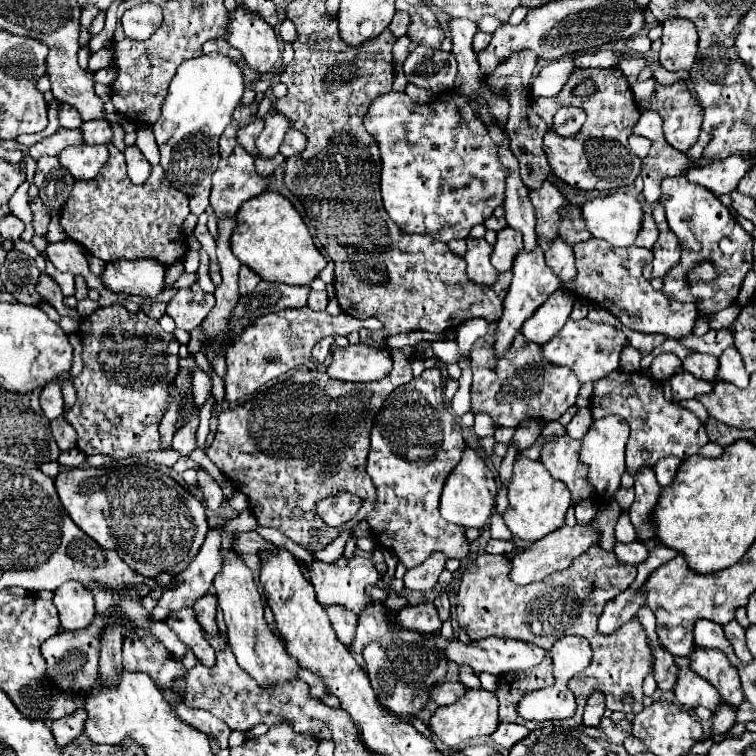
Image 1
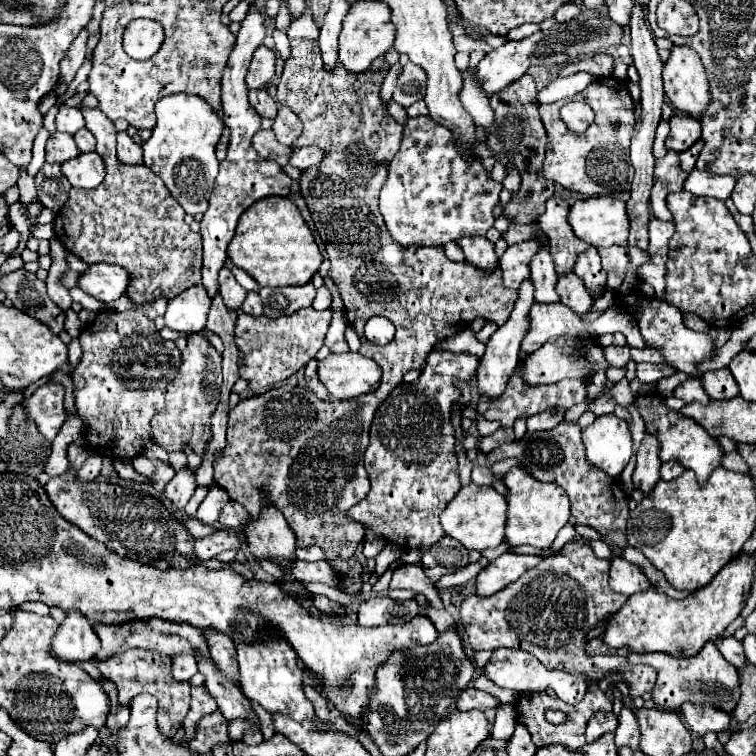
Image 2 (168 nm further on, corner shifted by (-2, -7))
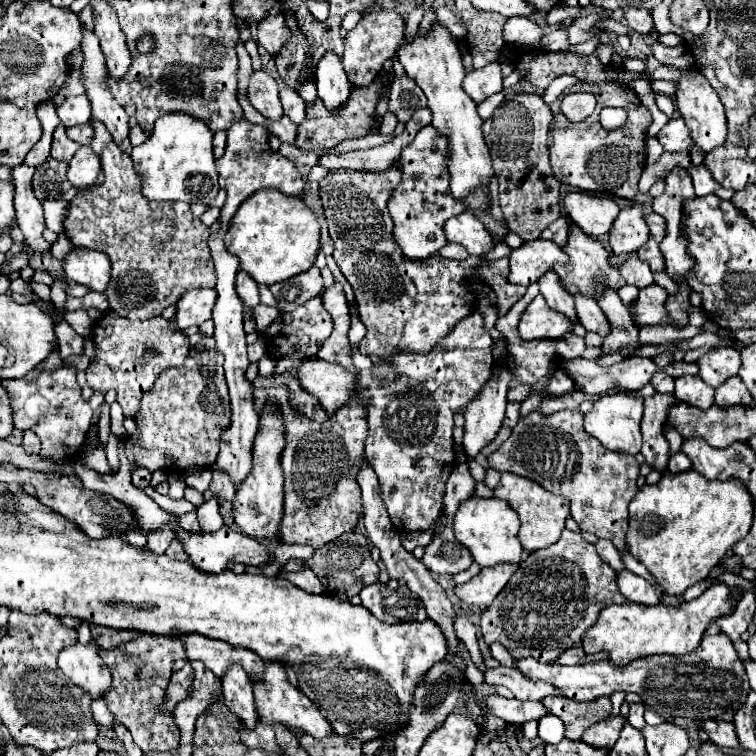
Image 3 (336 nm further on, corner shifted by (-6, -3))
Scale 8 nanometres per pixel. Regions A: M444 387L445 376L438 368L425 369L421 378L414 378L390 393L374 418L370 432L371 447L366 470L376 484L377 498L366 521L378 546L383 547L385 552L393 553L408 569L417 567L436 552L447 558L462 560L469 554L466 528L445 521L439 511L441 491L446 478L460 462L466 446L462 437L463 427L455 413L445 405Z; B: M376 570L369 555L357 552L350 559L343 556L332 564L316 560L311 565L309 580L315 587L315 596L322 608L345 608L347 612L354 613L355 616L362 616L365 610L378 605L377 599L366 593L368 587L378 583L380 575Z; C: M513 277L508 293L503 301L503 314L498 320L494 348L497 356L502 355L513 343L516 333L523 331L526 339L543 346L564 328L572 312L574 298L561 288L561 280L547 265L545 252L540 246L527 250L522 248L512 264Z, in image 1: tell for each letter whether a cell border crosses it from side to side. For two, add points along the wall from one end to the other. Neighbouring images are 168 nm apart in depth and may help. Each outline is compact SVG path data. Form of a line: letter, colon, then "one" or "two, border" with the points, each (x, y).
A: one
B: one
C: two, border (560, 288), (521, 325), (521, 329)

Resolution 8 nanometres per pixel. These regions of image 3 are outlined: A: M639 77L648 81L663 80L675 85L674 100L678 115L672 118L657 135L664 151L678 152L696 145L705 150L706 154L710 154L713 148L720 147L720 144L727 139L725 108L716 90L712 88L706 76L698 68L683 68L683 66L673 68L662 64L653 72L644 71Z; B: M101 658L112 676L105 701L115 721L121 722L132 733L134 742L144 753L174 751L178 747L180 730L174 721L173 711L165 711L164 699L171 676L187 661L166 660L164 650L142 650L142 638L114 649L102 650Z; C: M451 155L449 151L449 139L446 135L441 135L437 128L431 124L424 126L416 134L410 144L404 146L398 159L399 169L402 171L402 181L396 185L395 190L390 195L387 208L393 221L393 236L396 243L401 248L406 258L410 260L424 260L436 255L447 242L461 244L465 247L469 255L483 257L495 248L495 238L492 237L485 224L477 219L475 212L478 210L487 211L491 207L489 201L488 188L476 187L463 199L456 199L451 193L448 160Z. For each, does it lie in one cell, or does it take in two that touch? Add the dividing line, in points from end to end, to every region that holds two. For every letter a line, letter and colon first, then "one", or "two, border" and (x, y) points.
A: two, border (677, 115), (688, 128), (693, 144)
B: one
C: two, border (474, 212), (466, 210), (458, 215), (453, 215), (443, 224), (443, 231), (447, 241)

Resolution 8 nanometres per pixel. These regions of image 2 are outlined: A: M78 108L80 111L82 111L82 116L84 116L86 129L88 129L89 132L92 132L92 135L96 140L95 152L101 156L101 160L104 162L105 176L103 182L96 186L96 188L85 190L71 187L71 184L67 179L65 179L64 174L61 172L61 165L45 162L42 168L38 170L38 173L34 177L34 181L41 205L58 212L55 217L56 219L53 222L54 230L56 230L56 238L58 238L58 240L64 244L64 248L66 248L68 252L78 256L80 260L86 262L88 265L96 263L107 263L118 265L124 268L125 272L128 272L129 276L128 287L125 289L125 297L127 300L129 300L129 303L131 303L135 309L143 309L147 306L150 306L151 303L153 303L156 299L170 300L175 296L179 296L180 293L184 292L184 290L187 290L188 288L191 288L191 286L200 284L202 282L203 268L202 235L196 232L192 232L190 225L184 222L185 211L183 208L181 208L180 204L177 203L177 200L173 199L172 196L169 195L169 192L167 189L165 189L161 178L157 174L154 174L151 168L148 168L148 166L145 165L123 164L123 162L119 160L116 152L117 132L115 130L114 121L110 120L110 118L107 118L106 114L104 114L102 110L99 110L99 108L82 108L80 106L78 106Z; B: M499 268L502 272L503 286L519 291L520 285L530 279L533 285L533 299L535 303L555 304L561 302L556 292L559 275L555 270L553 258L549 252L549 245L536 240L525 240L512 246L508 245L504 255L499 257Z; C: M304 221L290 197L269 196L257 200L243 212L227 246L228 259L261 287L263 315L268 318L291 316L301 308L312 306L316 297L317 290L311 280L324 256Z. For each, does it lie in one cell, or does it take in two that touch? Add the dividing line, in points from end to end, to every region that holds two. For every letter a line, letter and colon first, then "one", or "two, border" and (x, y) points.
A: two, border (71, 187), (64, 200), (58, 212)
B: two, border (541, 242), (539, 249), (531, 259), (529, 278)
C: two, border (310, 282), (299, 285), (261, 287)

